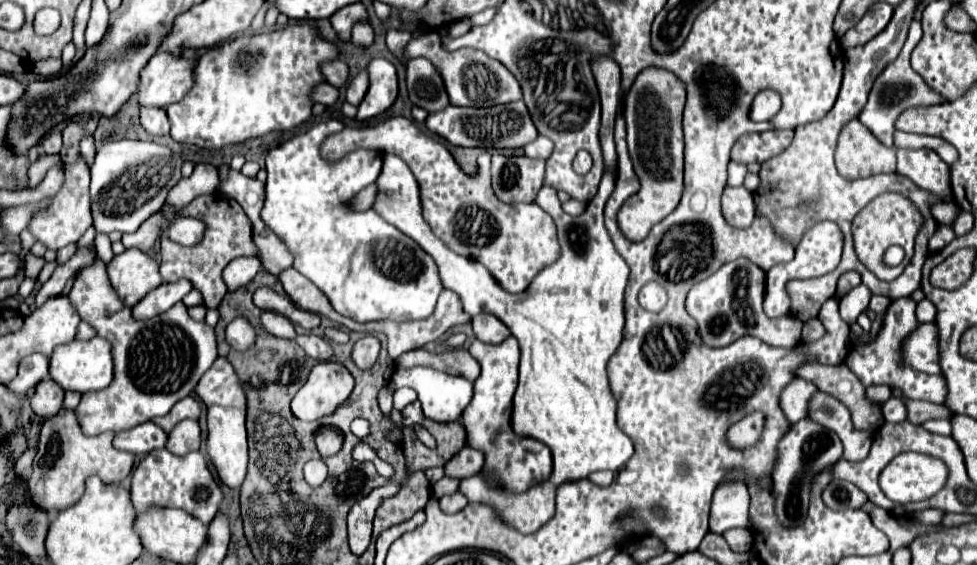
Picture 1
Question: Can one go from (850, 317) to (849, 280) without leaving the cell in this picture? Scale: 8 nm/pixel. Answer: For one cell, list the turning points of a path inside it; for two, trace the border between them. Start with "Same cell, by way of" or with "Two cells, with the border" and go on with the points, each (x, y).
Two cells, with the border (839, 300), (842, 297), (844, 297), (844, 295), (847, 295), (852, 289), (855, 289), (856, 287), (858, 287), (858, 285), (861, 285), (862, 283)

